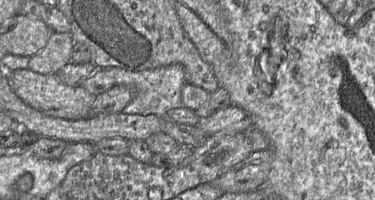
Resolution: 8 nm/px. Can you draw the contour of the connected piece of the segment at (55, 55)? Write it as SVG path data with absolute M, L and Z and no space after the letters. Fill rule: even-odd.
M52 32L46 46L31 56L28 69L40 74L58 74L70 62L74 39L71 33Z

